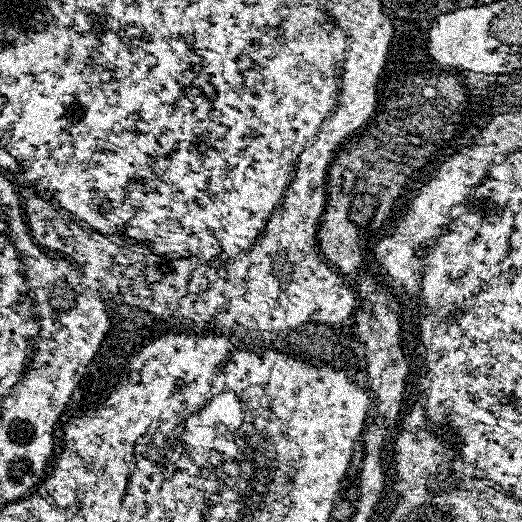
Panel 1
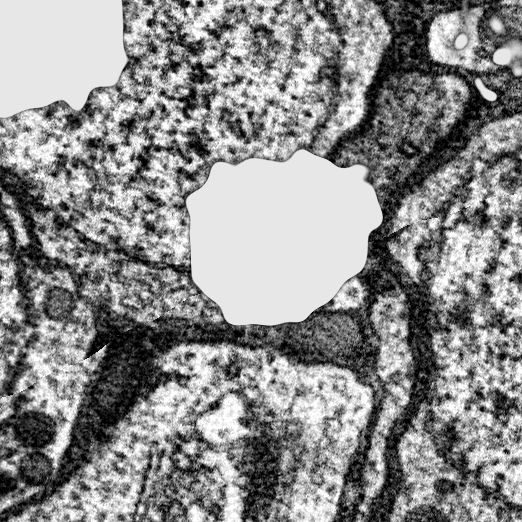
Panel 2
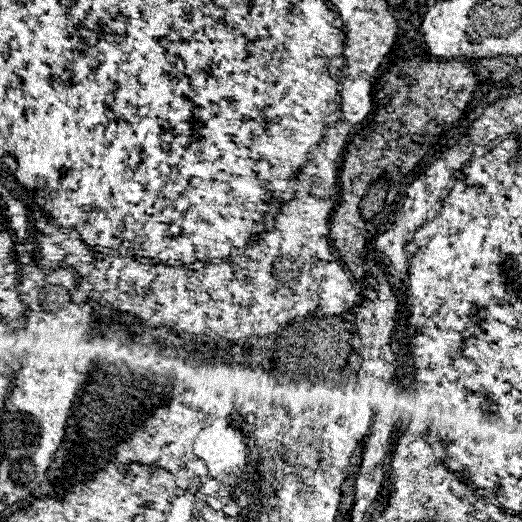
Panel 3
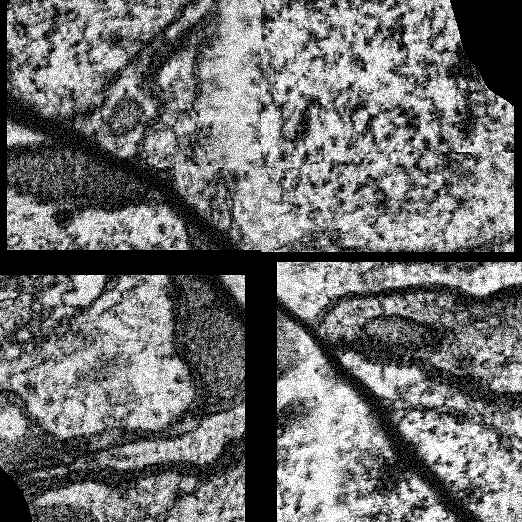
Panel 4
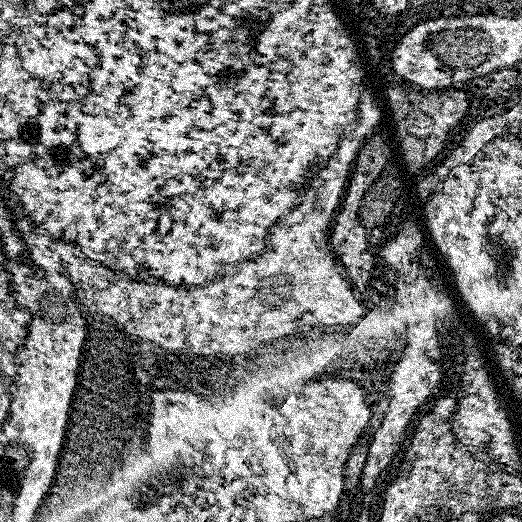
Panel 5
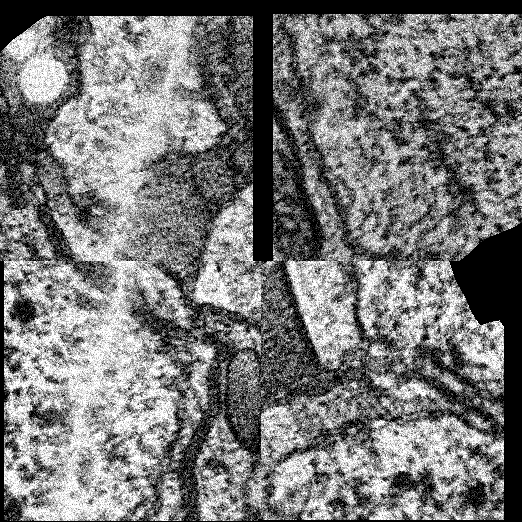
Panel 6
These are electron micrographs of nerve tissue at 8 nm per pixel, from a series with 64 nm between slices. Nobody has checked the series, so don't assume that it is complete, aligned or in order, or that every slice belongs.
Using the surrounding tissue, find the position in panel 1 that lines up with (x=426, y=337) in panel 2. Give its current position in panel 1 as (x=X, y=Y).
(x=415, y=342)

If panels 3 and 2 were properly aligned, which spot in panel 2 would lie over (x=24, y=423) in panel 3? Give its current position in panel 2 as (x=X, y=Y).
(x=39, y=422)

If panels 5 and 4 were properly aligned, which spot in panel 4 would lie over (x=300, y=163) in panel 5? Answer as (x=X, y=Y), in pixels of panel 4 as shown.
(x=369, y=234)

